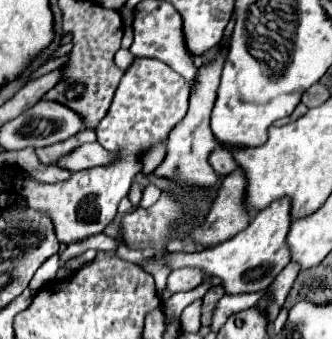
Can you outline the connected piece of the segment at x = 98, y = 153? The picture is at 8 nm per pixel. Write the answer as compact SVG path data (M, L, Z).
M92 142L92 144L82 144L74 152L70 152L68 156L60 158L58 166L76 172L76 170L82 170L82 168L108 164L110 160L112 160L112 154L108 150L104 150L98 142Z

